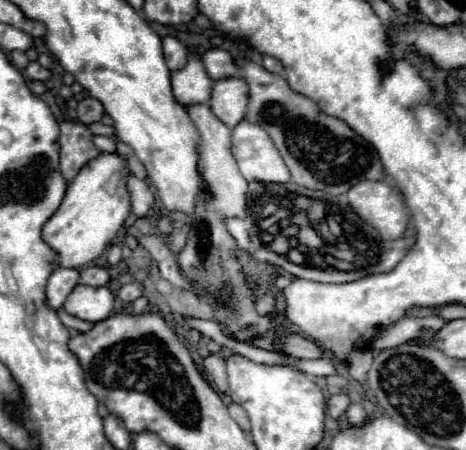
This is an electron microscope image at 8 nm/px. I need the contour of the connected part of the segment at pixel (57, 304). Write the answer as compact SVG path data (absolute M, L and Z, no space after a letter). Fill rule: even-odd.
M58 267L48 279L48 287L46 287L48 305L54 307L54 309L60 309L62 303L66 301L66 297L70 295L70 291L78 285L78 281L80 281L80 271L78 269Z

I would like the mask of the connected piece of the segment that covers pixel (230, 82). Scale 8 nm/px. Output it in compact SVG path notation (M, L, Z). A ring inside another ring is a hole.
M228 77L226 81L216 81L212 89L210 107L212 113L228 127L238 125L244 119L248 105L248 85L240 77Z

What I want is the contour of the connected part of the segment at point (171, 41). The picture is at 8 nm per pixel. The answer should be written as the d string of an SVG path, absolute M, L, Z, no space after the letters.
M164 37L162 39L162 47L164 47L164 57L166 63L172 71L182 69L182 65L186 65L186 57L188 57L188 49L184 43L180 43L174 37Z

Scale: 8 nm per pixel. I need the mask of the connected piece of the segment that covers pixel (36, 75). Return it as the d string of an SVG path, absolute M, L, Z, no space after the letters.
M32 61L26 69L24 69L24 77L28 79L28 81L48 81L50 79L50 71L48 69L44 69L40 63L36 63L36 61Z

